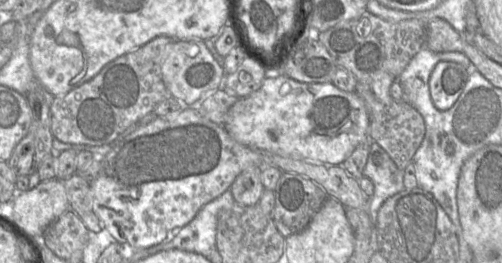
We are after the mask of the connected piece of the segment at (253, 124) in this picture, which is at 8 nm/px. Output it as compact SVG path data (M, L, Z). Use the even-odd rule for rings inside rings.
M284 74L277 78L265 77L258 90L238 98L222 126L235 141L247 147L331 165L342 165L359 145L371 142L368 111L356 92L343 91L331 82L300 82Z

